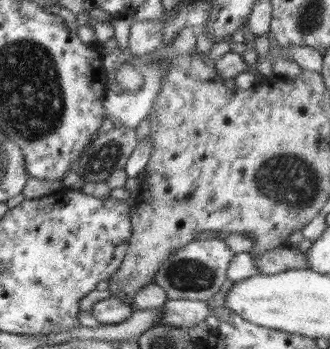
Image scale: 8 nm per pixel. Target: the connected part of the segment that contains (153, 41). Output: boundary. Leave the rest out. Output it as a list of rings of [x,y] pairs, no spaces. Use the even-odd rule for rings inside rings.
[[[156,20],[132,22],[128,41],[128,49],[131,50],[132,56],[142,56],[160,48],[164,44],[162,33],[164,33],[164,28]]]

